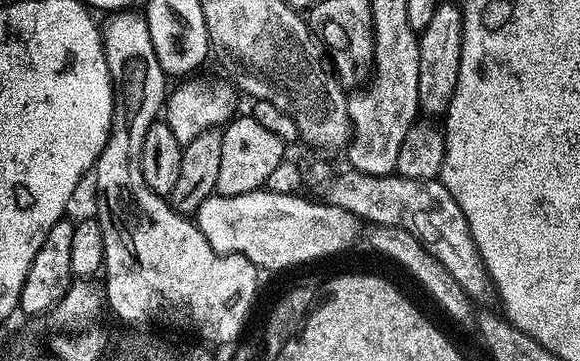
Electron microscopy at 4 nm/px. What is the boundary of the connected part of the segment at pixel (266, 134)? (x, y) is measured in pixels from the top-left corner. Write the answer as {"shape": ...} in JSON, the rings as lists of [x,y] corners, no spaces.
{"shape":[[[247,113],[238,119],[232,118],[222,128],[223,141],[221,143],[221,170],[217,172],[216,192],[220,195],[245,194],[262,188],[270,174],[285,160],[284,140],[265,129],[261,121],[255,119],[254,114]]]}

